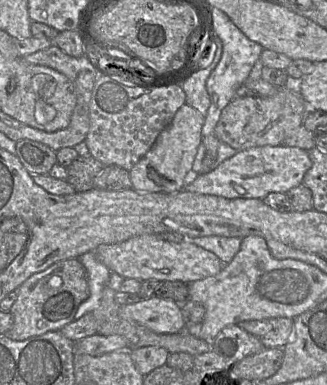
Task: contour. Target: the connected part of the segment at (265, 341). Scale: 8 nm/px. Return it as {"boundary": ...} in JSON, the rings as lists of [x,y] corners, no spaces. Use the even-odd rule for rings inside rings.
{"boundary":[[[285,317],[250,320],[238,325],[256,336],[265,348],[283,348],[290,341],[294,332],[293,319]]]}

